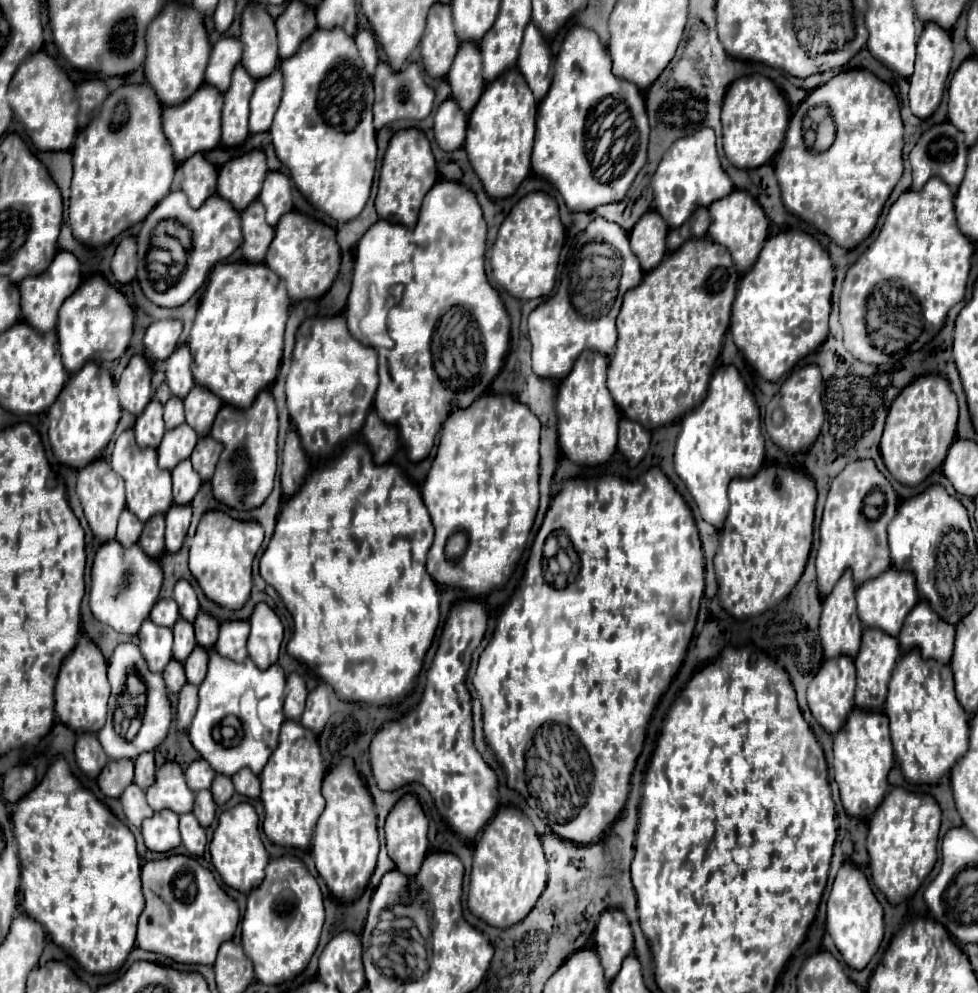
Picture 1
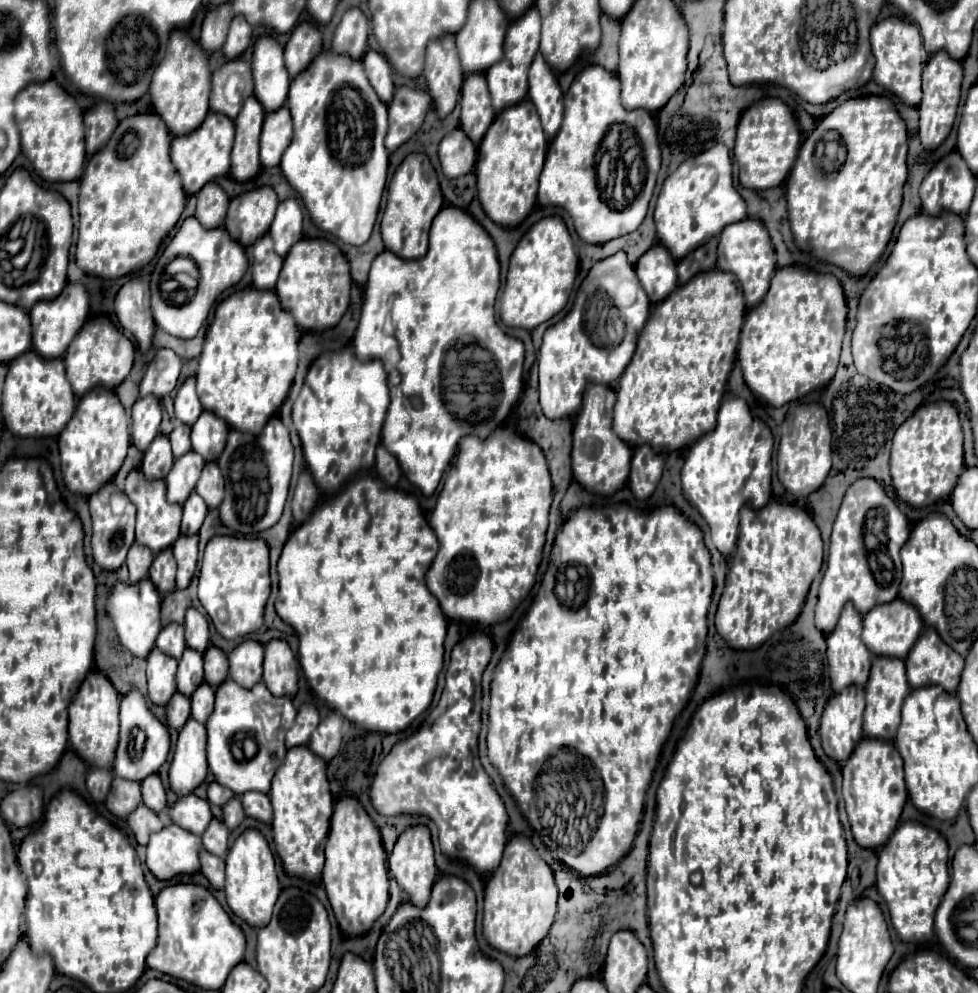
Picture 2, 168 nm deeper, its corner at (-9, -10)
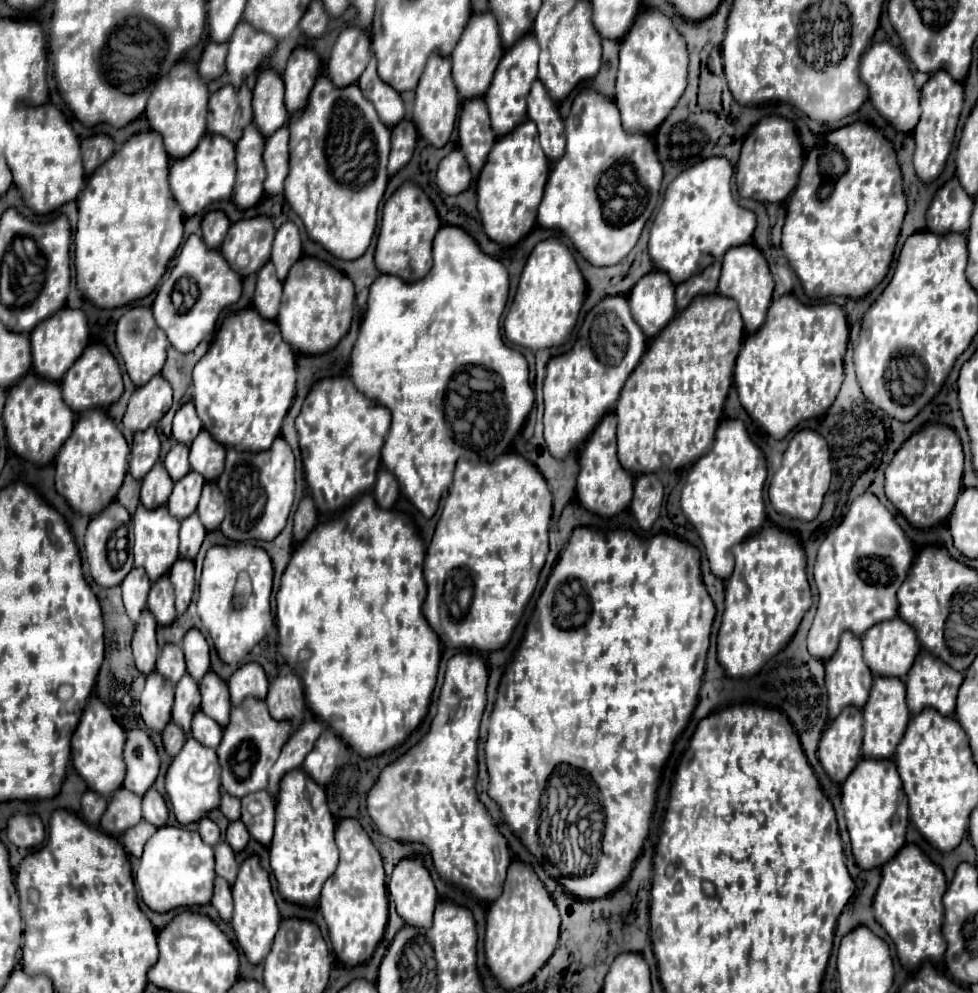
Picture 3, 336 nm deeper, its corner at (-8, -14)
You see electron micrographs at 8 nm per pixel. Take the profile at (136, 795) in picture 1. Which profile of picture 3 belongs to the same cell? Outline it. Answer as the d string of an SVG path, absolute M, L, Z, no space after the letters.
M141 820L139 824L135 824L133 828L129 828L129 830L123 834L121 842L123 842L123 846L125 846L125 850L127 850L129 854L133 854L133 856L139 858L139 856L143 854L145 842L155 834L155 830L157 830L157 828L155 828L153 824Z

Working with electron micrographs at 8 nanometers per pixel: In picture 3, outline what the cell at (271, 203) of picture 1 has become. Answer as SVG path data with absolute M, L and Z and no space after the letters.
M287 220L281 224L281 228L275 232L275 242L271 250L271 262L275 264L279 280L285 280L291 264L301 258L301 236L299 228Z

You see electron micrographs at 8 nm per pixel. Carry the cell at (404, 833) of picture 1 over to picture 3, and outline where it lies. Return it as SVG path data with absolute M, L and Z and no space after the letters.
M421 854L403 858L391 878L389 896L399 916L417 928L429 928L437 904L437 890Z

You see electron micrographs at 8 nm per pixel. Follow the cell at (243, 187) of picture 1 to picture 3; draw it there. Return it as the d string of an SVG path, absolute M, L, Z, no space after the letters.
M269 216L237 220L229 228L229 234L221 246L221 254L231 264L231 268L235 268L235 272L249 276L269 260L273 236L275 228Z

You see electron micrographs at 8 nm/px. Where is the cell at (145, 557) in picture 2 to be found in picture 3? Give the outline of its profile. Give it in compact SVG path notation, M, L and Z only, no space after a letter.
M133 568L121 582L121 588L123 588L125 610L131 622L135 624L135 620L139 618L139 612L147 606L147 594L151 588L151 580L147 572L143 572L143 568Z

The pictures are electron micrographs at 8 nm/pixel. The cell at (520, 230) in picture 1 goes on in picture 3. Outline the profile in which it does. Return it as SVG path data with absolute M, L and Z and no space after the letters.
M559 238L537 242L521 272L515 298L503 318L503 332L507 340L529 350L563 344L577 322L583 296L585 280L571 250Z

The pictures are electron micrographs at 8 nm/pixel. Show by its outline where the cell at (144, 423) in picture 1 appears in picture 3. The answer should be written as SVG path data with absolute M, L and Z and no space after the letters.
M157 462L143 478L141 484L141 502L145 508L157 508L159 504L165 504L173 488L173 480L167 474L165 466Z

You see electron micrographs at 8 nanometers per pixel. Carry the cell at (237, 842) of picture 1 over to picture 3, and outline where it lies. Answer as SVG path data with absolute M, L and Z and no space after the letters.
M251 856L241 864L239 874L231 886L231 892L233 892L233 904L235 904L231 926L237 934L237 942L245 950L249 962L259 964L265 960L267 952L271 950L271 944L273 944L273 938L277 934L279 920L281 920L279 910L277 910L277 902L275 902L275 894L271 888L269 872L261 868L259 856Z

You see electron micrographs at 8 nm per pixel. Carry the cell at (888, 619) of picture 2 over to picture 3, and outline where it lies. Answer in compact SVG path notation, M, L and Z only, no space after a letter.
M901 618L885 620L871 626L867 632L861 634L861 644L863 644L863 658L871 668L871 672L877 676L897 676L903 680L915 656L919 654L919 640L915 636L915 630Z

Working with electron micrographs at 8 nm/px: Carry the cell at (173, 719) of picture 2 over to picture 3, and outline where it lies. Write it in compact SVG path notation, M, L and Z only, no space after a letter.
M171 720L171 722L165 726L165 730L163 730L165 750L167 750L171 756L175 756L175 752L179 752L179 748L183 746L183 740L185 740L183 728Z

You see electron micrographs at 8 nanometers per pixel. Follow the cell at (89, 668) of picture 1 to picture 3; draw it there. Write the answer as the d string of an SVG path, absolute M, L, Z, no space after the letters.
M91 696L81 714L79 726L75 728L71 738L73 766L89 788L95 788L95 792L103 792L103 796L111 796L111 792L115 792L115 788L121 786L125 776L123 746L125 746L123 728L115 722L111 710L97 696Z

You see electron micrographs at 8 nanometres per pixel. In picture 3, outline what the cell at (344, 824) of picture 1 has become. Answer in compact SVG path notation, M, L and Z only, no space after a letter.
M339 820L335 842L339 846L341 858L335 874L323 884L319 908L329 926L329 936L337 958L347 966L355 966L373 956L377 942L385 932L389 908L385 870L379 850L373 846L371 838L365 834L357 820Z

